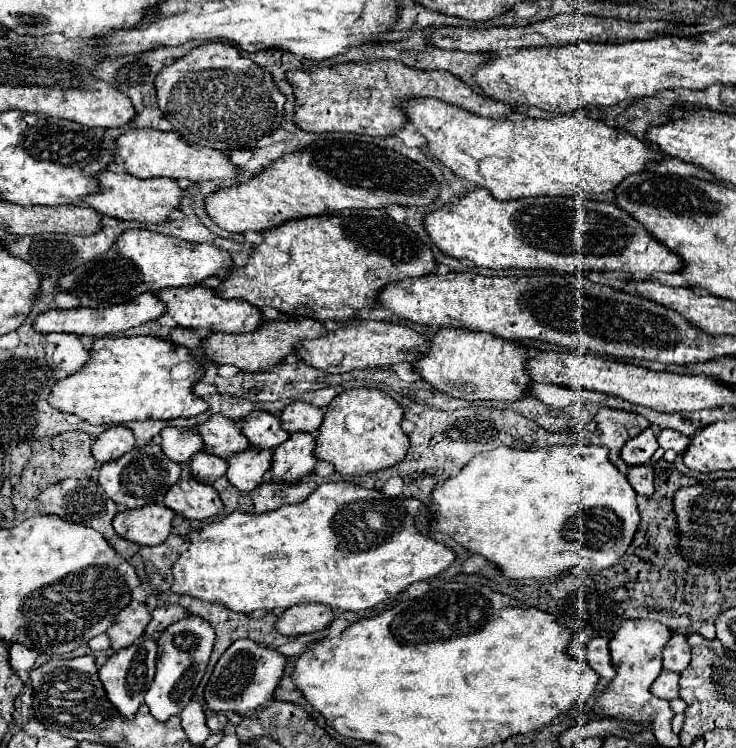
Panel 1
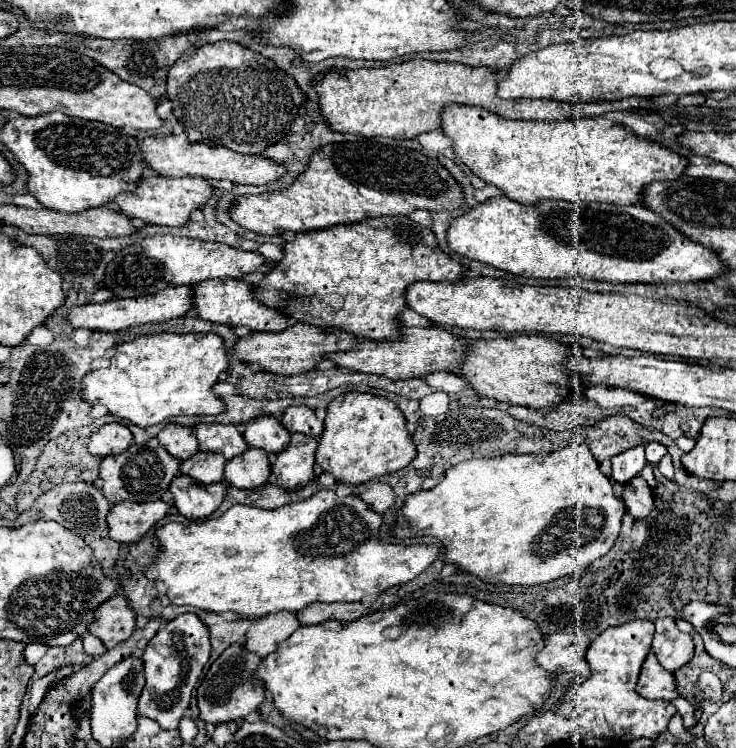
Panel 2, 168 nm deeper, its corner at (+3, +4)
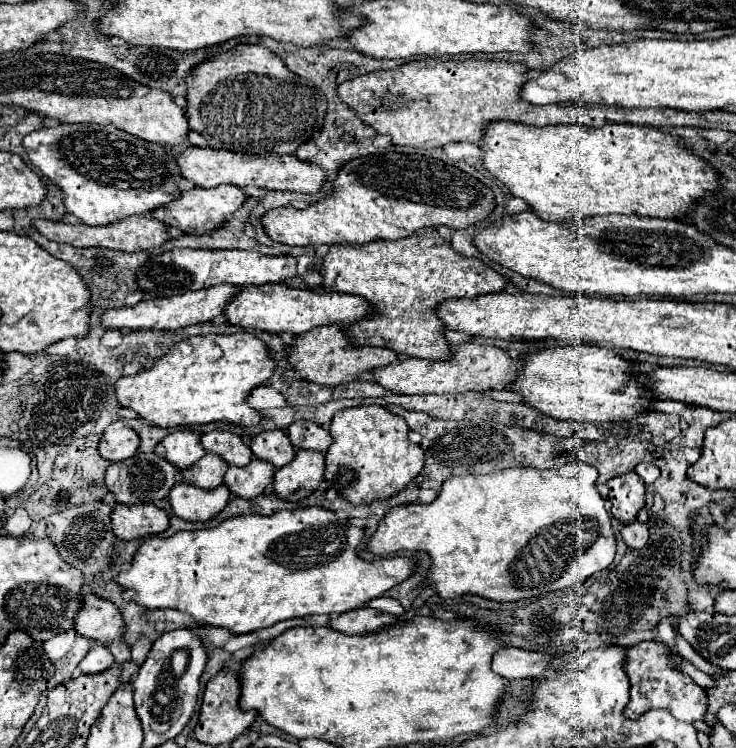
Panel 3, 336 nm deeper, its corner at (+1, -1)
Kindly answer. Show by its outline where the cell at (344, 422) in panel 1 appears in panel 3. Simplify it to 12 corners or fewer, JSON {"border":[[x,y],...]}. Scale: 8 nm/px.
{"border":[[338,410],[324,478],[352,504],[398,494],[424,466],[406,420]]}

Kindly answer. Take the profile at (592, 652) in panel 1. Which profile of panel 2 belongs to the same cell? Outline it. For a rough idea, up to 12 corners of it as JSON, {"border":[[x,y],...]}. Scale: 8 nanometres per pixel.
{"border":[[554,633],[536,665],[548,673],[588,677],[588,637]]}

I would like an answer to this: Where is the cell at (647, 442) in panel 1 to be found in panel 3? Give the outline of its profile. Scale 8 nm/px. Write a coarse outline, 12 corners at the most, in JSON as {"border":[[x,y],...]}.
{"border":[[632,470],[608,480],[612,514],[636,518],[646,504],[646,484]]}

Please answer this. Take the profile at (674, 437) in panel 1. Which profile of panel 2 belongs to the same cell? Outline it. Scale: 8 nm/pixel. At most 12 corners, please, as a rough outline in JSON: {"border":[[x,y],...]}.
{"border":[[648,443],[646,459],[650,465],[666,455],[664,445]]}

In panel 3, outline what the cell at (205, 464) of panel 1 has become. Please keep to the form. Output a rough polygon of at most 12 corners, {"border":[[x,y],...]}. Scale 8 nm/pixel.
{"border":[[204,454],[182,470],[186,484],[210,490],[222,484],[228,464]]}

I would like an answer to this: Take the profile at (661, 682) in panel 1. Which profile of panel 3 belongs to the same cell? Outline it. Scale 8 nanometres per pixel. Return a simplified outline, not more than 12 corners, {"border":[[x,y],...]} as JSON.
{"border":[[660,642],[628,650],[628,718],[666,708],[702,720],[706,690]]}

